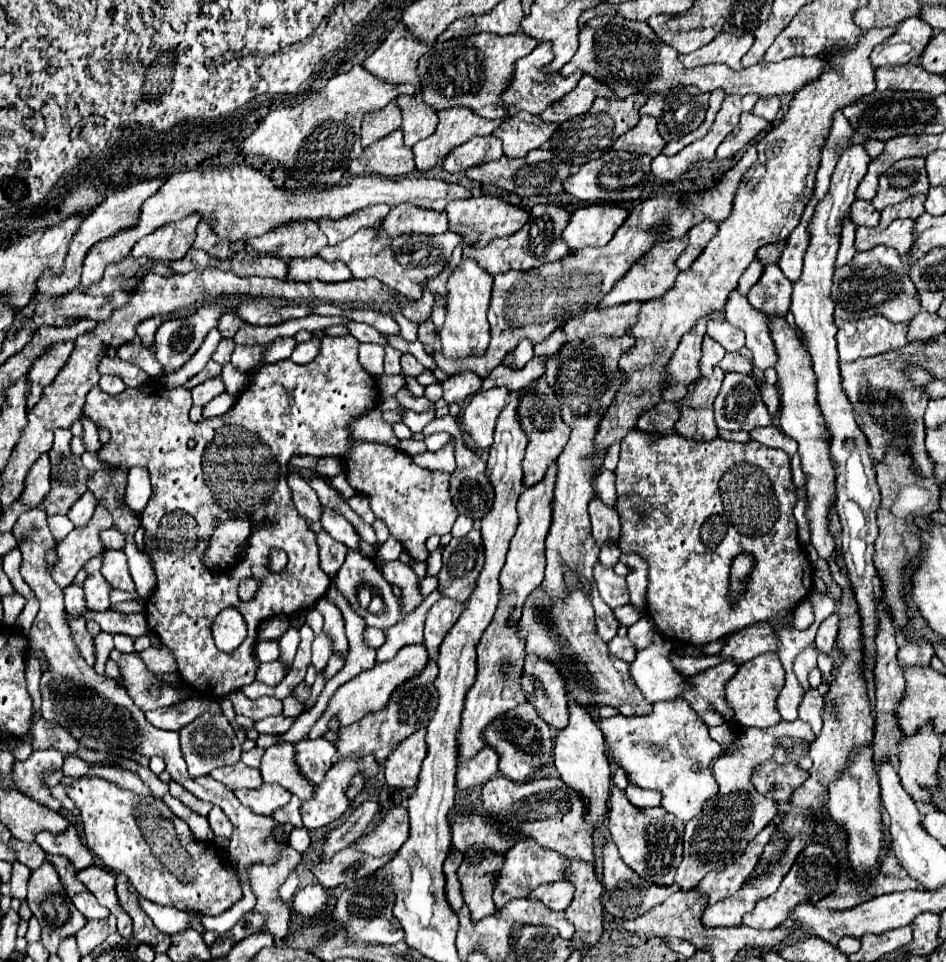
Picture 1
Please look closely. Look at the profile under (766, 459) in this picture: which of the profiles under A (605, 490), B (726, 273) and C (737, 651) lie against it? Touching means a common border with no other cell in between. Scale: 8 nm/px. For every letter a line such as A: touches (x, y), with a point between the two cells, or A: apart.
A: touches (615, 489)
B: touches (626, 434)
C: touches (746, 626)

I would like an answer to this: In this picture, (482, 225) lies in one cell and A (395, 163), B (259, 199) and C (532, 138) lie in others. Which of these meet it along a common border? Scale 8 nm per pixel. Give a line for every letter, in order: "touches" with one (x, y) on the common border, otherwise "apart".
A: apart
B: touches (459, 199)
C: apart

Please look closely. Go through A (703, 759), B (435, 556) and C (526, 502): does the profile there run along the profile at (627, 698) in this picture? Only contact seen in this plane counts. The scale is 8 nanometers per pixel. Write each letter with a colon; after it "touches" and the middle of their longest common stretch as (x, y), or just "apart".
A: touches (637, 715)
B: apart
C: touches (523, 603)

